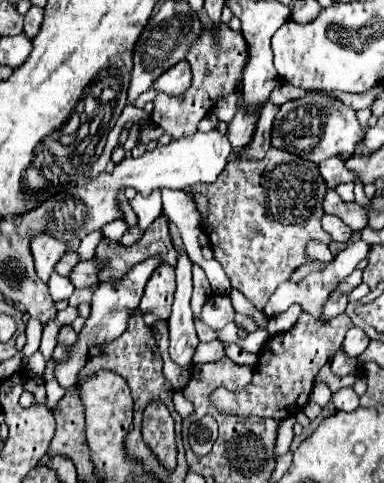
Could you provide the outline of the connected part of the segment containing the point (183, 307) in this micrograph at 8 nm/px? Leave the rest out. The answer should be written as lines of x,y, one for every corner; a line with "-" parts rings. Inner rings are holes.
186,253
178,255
176,265
176,295
174,295
174,307
172,317
168,321
170,327
170,359
176,365
190,365
194,349
198,345
198,337
192,323
192,311
190,311
190,295
192,295
192,261

